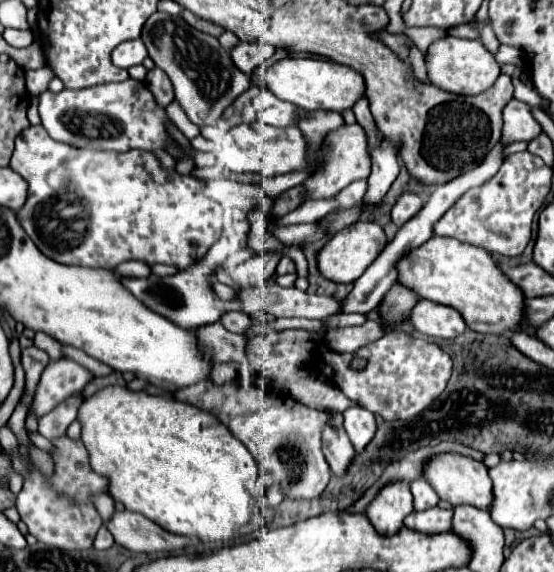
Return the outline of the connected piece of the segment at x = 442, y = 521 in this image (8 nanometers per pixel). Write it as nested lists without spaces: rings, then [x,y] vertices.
[[[431,507],[427,511],[413,511],[411,515],[407,515],[405,519],[405,525],[409,529],[415,529],[415,531],[427,531],[427,533],[443,533],[443,531],[449,531],[451,529],[451,517],[453,517],[453,511],[451,509],[441,509],[441,507]]]

